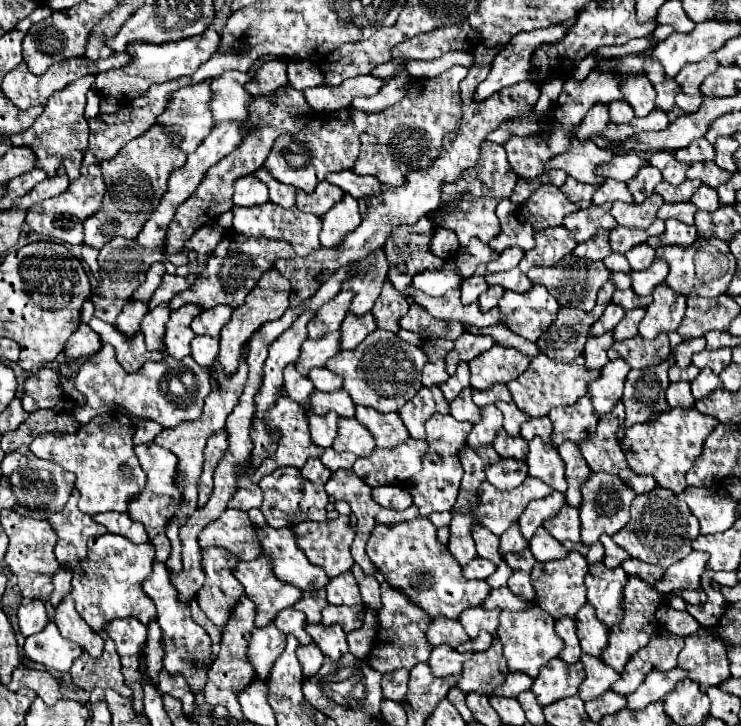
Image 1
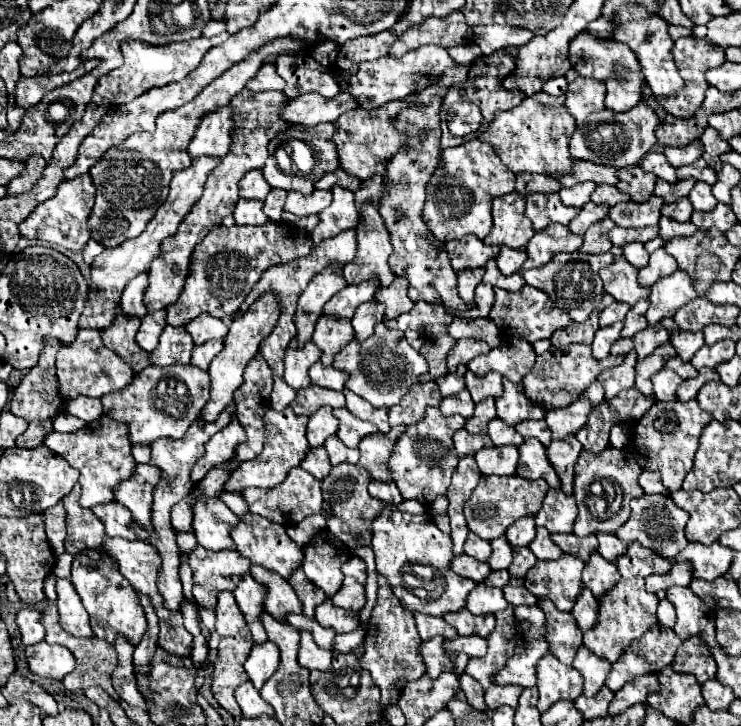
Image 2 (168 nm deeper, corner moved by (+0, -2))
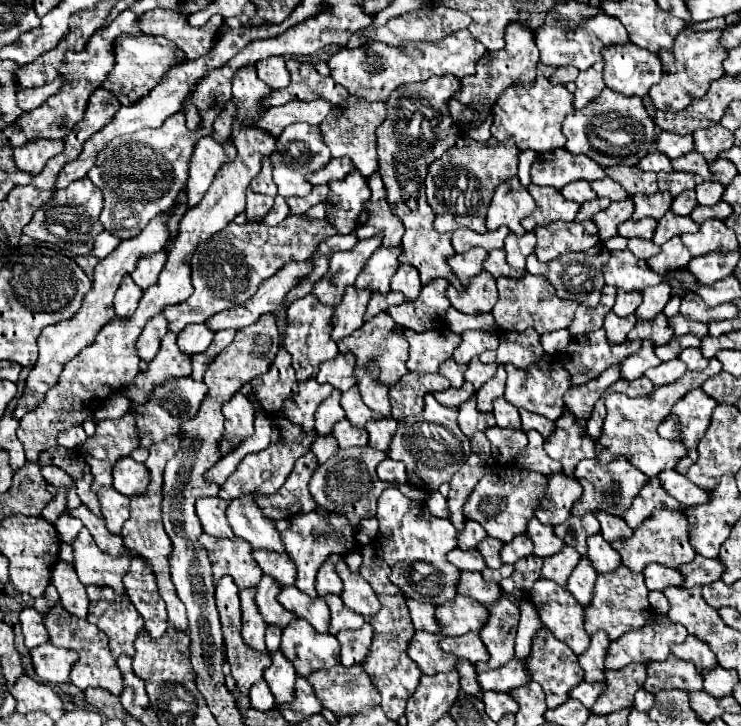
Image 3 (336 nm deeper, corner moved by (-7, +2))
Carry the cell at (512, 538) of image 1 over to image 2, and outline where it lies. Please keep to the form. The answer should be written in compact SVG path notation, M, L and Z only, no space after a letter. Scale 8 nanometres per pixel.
M506 536L494 538L494 540L490 540L490 544L492 544L492 556L488 558L490 568L492 570L508 568L512 562L512 548L510 548L510 542L506 540Z

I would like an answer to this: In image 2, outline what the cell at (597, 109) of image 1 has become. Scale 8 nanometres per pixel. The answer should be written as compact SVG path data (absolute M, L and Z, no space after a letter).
M574 78L568 84L566 92L566 108L576 118L576 124L584 124L590 112L600 112L604 106L606 86L592 78Z

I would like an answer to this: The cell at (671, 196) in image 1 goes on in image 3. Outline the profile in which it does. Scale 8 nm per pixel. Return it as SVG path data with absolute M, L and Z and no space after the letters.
M659 172L659 192L669 192L671 196L679 196L685 190L693 190L697 184L701 184L701 176L693 176L687 172Z

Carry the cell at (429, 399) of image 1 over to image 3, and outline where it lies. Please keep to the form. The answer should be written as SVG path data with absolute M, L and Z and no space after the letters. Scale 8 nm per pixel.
M407 372L391 390L391 418L399 420L405 416L417 416L423 410L423 396L427 392L447 390L451 384L439 374Z

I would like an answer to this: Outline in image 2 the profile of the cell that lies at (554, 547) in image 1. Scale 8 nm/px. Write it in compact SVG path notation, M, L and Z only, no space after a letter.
M538 528L536 530L536 538L532 540L532 544L528 546L538 560L558 560L564 552L552 542L550 532L546 532L546 528Z

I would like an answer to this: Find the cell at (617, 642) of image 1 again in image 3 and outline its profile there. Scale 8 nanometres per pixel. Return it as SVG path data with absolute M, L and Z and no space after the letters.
M623 564L613 572L599 574L595 590L593 590L593 600L591 600L589 608L585 608L587 634L595 634L597 630L605 630L609 634L609 640L615 640L629 630L643 628L647 622L647 612L651 612L647 594L649 594L649 590L645 588L643 574L629 572L629 568L625 568Z

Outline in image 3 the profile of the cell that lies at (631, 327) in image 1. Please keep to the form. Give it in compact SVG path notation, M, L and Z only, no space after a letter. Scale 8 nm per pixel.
M661 282L653 288L645 288L643 292L643 302L637 308L635 316L637 318L645 318L645 320L653 320L653 316L657 316L659 312L663 312L665 304L669 302L669 284Z

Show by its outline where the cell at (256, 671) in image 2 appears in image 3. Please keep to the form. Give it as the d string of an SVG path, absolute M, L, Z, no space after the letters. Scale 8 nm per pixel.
M273 652L271 654L273 664L265 670L265 680L277 700L277 704L289 704L289 700L293 698L295 692L295 668L293 664L289 664L289 660L281 654L281 652Z

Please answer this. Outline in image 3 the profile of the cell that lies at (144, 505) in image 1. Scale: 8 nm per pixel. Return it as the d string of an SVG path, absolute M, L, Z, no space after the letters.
M123 456L115 462L112 475L113 486L117 492L125 494L125 496L133 496L133 494L143 494L147 484L149 484L149 472L141 462L135 462L129 456Z

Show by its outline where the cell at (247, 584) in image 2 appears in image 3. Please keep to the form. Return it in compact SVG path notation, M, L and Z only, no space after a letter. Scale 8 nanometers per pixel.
M245 588L241 590L241 636L249 648L257 652L265 652L265 628L267 624L263 622L257 604L255 604L255 588Z

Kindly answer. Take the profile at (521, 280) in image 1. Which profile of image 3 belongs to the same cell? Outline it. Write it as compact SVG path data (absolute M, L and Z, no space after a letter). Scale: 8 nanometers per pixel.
M505 250L489 252L487 258L485 258L485 264L483 264L483 270L491 272L491 276L495 276L495 278L501 278L501 276L519 278L519 276L523 276L523 272L519 272L515 268L509 268L509 264L505 260Z

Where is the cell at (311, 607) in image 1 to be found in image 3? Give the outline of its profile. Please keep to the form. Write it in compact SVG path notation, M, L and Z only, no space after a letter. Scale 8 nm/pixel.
M317 506L313 512L289 516L289 528L281 532L281 540L285 544L287 554L293 558L293 562L297 566L295 586L309 596L317 596L317 592L315 592L317 570L331 554L347 554L349 546L351 548L355 546L355 528L353 528L353 524L349 524L349 520L345 520L345 516Z

